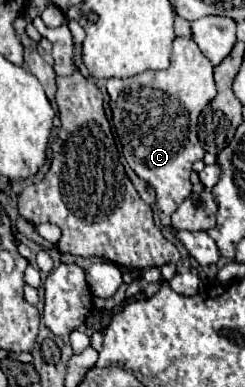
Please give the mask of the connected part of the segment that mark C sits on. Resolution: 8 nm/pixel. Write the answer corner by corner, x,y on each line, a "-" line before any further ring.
177,36
171,52
171,66
167,70
147,70
133,78
109,78
107,80
109,106
113,114
115,132
123,144
123,156
135,174
147,180
157,190
157,212
163,224
169,226
175,208
191,194
189,172
195,160
201,160
205,150
197,138
197,118
201,110
215,98
213,64
201,54
199,46
189,36

